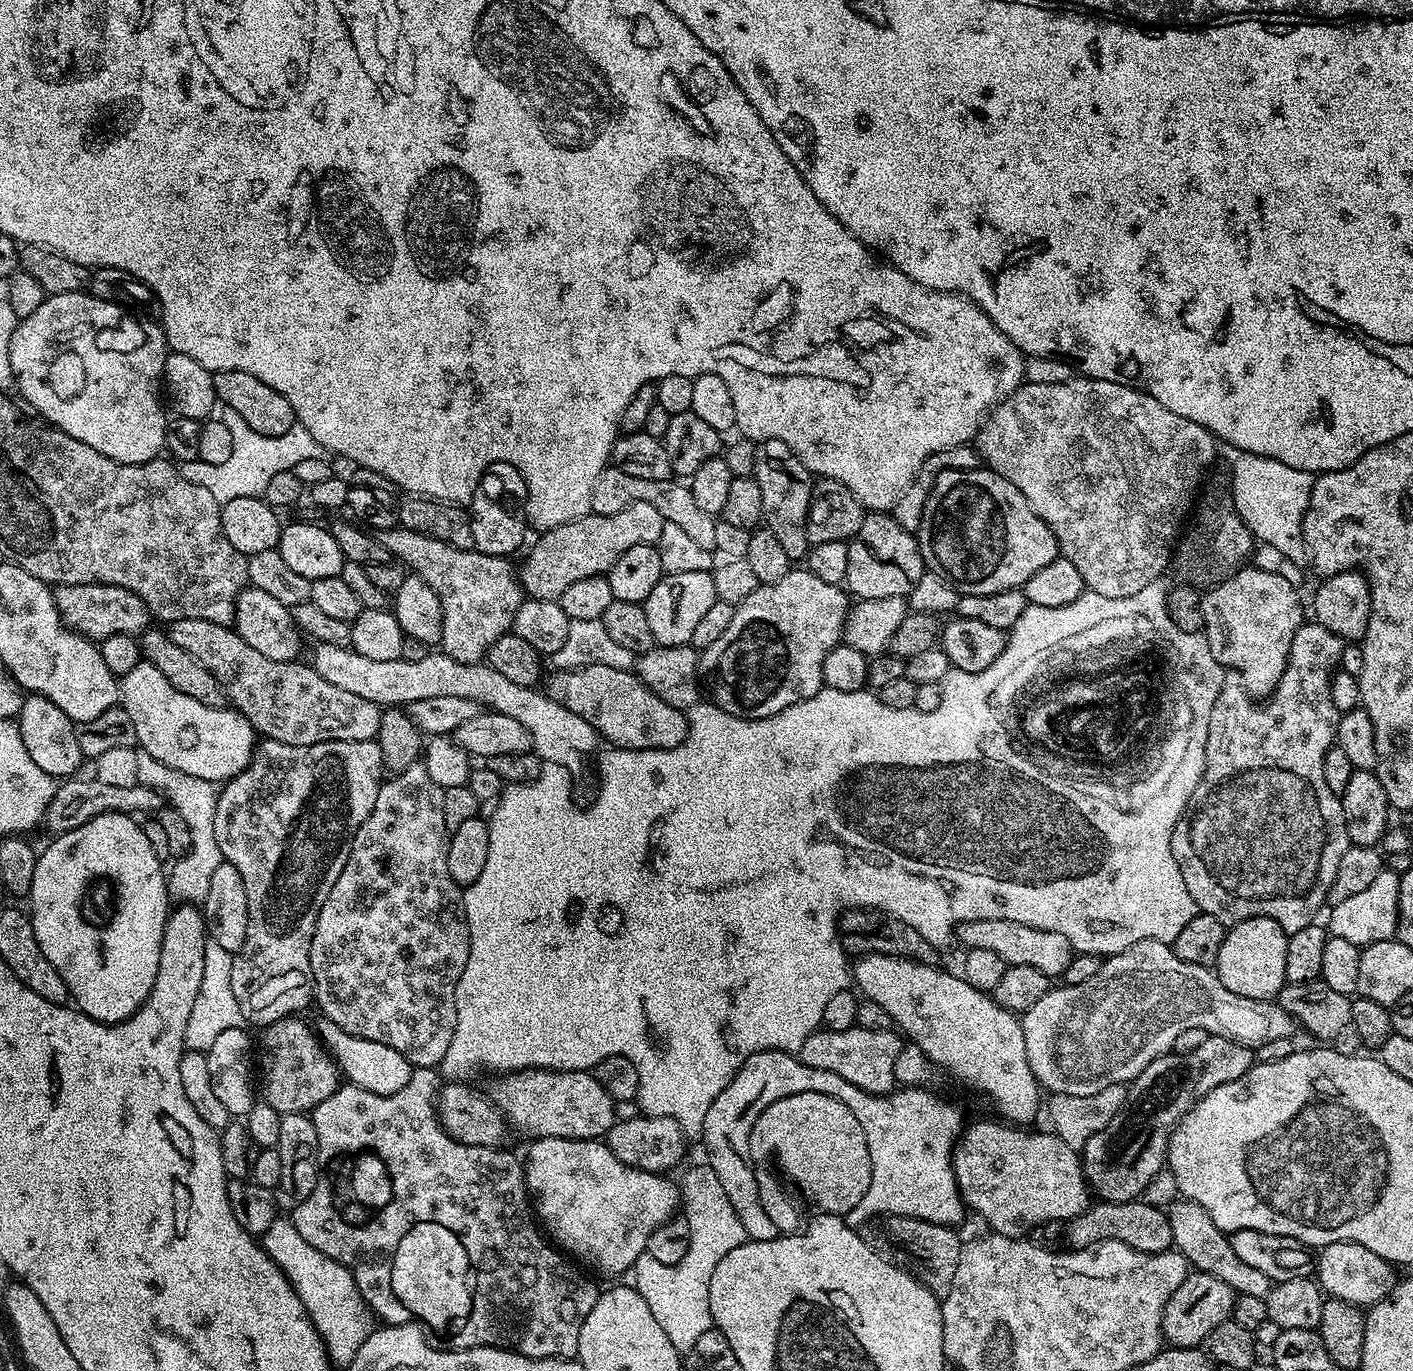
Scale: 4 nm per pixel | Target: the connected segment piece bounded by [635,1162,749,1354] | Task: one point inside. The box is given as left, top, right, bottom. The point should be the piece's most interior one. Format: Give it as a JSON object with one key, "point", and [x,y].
{"point":[678,1294]}

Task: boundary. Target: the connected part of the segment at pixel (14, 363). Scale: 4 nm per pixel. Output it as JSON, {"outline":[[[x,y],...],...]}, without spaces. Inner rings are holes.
{"outline":[[[87,291],[48,296],[42,302],[42,306],[38,306],[38,310],[34,310],[34,314],[23,317],[17,323],[14,338],[10,338],[10,366],[15,387],[20,387],[25,402],[34,411],[41,412],[45,416],[41,417],[51,427],[60,428],[66,434],[70,434],[70,438],[78,438],[78,442],[86,442],[86,446],[98,450],[98,454],[106,454],[106,458],[114,458],[114,462],[144,464],[148,460],[157,459],[165,451],[164,439],[166,438],[169,417],[164,416],[165,401],[162,399],[162,381],[164,379],[164,363],[170,349],[168,341],[164,339],[163,327],[155,319],[153,319],[154,321],[139,320],[138,317],[131,316],[128,312],[131,311],[125,310],[121,305],[111,304],[108,300],[100,300]]]}

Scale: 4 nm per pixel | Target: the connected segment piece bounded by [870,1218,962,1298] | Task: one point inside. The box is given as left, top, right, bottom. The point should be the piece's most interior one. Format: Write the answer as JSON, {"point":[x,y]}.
{"point":[930,1251]}

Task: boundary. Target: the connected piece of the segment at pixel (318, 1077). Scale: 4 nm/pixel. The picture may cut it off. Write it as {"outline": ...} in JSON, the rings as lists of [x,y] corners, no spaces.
{"outline":[[[299,1015],[285,1016],[263,1029],[264,1037],[258,1040],[258,1068],[264,1071],[262,1099],[281,1114],[285,1112],[311,1113],[318,1102],[326,1102],[342,1083],[342,1073],[336,1066],[317,1029]]]}

